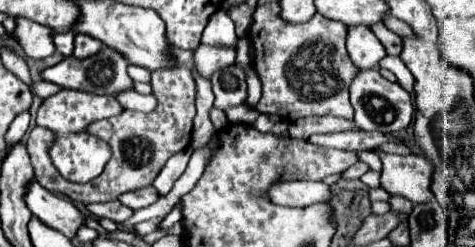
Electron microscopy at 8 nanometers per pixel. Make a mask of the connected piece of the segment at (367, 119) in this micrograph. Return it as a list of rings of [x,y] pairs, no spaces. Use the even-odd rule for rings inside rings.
[[[359,69],[349,85],[349,93],[355,109],[355,123],[359,127],[391,127],[391,131],[401,131],[411,123],[413,103],[409,93],[399,83],[387,81],[379,69]]]

